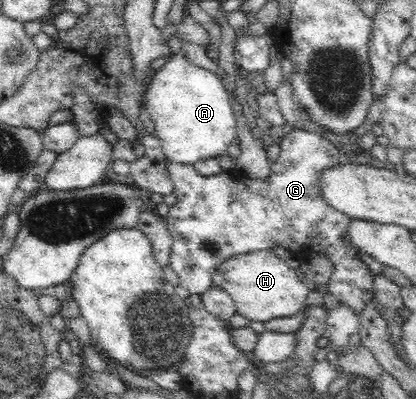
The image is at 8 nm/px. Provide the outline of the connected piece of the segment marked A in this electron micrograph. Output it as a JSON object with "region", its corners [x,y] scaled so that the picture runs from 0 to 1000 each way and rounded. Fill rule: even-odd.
{"region":[[[418,135],[365,193],[346,268],[370,306],[389,378],[409,406],[464,411],[543,388],[543,371],[570,348],[563,273],[543,216],[507,175]]]}

